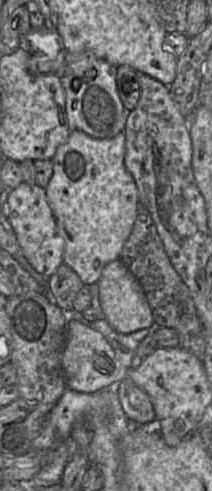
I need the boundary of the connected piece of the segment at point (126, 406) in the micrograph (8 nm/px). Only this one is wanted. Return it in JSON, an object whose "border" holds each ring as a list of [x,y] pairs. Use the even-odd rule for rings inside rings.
{"border":[[[130,378],[120,381],[117,389],[122,408],[132,424],[144,425],[156,418],[149,395]]]}

